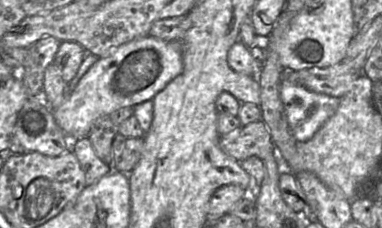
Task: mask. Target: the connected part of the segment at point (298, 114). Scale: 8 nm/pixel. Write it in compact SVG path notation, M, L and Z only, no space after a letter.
M283 79L280 85L290 130L299 142L310 140L319 128L336 112L340 98L316 93Z

